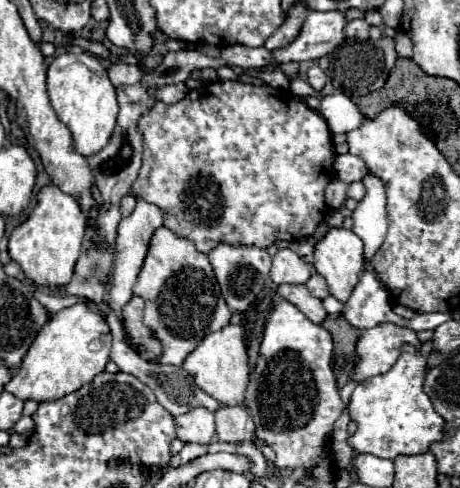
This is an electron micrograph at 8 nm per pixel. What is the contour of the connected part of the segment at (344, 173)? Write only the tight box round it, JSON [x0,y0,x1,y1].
[333,154,367,184]

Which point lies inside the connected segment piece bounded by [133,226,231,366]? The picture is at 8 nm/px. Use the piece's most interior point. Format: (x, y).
(183, 304)

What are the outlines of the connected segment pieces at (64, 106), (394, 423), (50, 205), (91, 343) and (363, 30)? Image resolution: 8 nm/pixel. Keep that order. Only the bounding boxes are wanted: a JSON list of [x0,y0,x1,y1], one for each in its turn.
[[47,52,119,156],[347,344,443,460],[9,184,85,290],[3,302,111,402],[345,18,369,38]]

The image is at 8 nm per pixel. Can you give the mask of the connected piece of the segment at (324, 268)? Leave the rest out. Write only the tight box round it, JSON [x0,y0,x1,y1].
[313,228,363,302]

